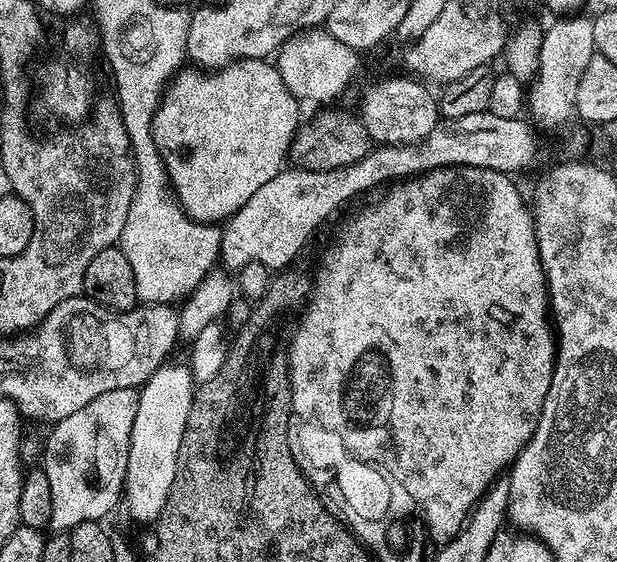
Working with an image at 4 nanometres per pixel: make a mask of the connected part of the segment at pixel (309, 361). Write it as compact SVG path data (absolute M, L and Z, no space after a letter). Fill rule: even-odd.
M439 167L435 171L427 171L416 177L406 178L396 185L390 186L385 196L378 203L373 203L370 207L365 207L349 224L345 227L345 232L341 235L338 243L333 243L321 255L321 264L317 267L317 279L312 284L311 294L300 312L301 320L292 328L293 340L290 338L287 343L287 354L289 357L289 401L291 410L295 413L303 413L307 417L321 415L325 419L327 429L339 433L343 441L351 449L355 449L364 457L366 461L375 461L379 463L386 460L386 468L406 487L407 493L411 493L416 510L427 528L427 535L439 541L438 544L444 545L459 534L464 527L465 521L461 517L461 511L472 511L473 506L481 500L481 496L489 490L491 484L512 464L517 458L517 453L527 445L527 441L535 433L537 422L541 416L541 410L545 404L545 398L551 385L553 376L553 364L555 362L555 331L551 326L551 308L549 306L549 292L545 281L545 270L541 268L541 254L537 248L537 232L535 230L535 219L525 208L525 199L521 196L521 191L512 183L510 176L503 171L492 171L482 167ZM369 441L377 441L377 450L369 446Z

